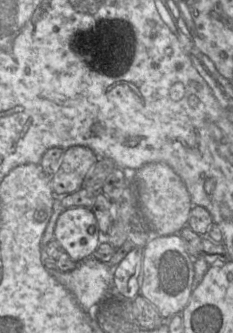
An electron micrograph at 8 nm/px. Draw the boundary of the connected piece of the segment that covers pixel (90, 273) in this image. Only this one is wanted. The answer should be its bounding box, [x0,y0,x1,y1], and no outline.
[46,256,113,312]

